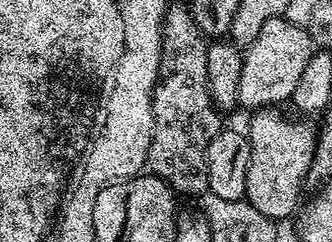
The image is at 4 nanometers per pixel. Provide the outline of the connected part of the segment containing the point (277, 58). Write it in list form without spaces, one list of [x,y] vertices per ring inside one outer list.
[[[285,16],[268,19],[260,35],[245,50],[238,84],[238,104],[244,110],[258,111],[262,105],[274,105],[277,101],[289,102],[296,91],[296,83],[308,67],[308,59],[314,56],[316,46],[310,42],[307,30],[301,25],[294,25]]]

